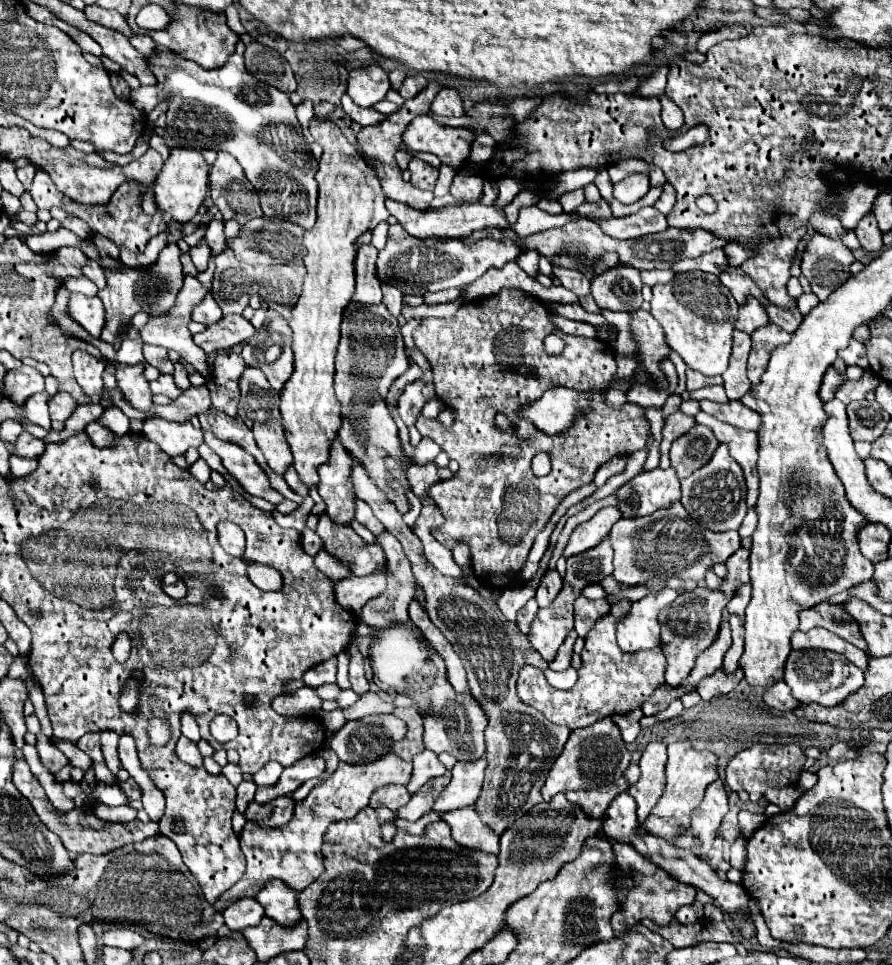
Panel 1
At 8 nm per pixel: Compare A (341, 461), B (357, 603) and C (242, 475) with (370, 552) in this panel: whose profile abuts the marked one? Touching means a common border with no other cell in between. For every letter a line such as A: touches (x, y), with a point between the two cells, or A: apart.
A: touches (334, 520)
B: touches (369, 574)
C: apart

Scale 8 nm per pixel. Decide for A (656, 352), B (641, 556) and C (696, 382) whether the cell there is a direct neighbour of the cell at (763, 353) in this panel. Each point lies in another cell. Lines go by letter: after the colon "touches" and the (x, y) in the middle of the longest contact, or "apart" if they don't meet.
A: apart
B: apart
C: apart

